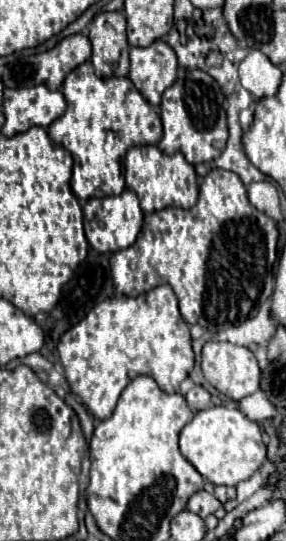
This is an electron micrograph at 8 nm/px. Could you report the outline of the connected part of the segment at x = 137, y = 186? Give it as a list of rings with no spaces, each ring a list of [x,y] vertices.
[[[157,145],[131,147],[125,157],[125,183],[137,193],[143,211],[161,211],[165,207],[189,209],[197,203],[197,173],[181,151],[165,155]]]

